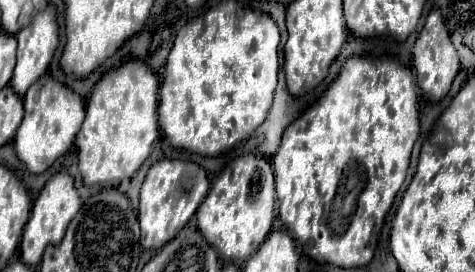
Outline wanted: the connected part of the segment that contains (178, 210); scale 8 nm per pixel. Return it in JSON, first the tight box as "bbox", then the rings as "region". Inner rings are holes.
{"bbox":[138,158,210,250],"region":[[[164,158],[150,166],[142,190],[140,190],[140,208],[138,208],[138,220],[140,220],[140,244],[146,250],[162,248],[188,220],[194,216],[196,208],[204,200],[206,192],[210,188],[208,174],[202,166],[194,162],[184,162],[178,158]]]}

